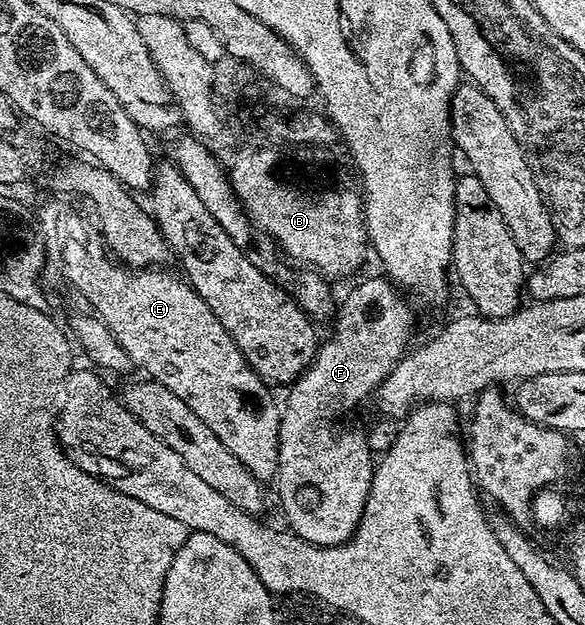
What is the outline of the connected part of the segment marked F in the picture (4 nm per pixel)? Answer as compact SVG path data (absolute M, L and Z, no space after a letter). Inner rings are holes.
M377 276L360 282L343 301L341 298L332 321L334 330L330 338L327 341L325 338L319 344L313 363L289 386L286 406L283 404L280 409L276 474L278 501L282 504L289 532L313 545L343 545L354 536L366 500L370 498L376 464L375 454L370 452L370 441L365 432L333 429L330 424L340 420L345 413L352 412L361 403L362 397L369 393L371 396L406 356L411 344L410 328L414 325L414 313L406 306L407 298L385 276Z

